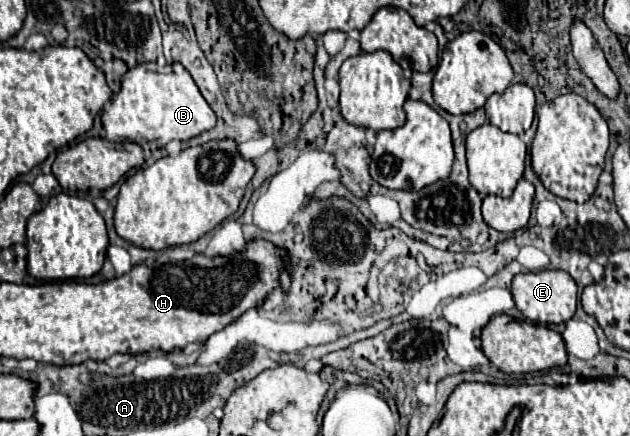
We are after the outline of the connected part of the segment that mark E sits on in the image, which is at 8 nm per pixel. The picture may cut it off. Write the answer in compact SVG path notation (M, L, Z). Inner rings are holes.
M562 270L524 272L524 274L514 276L512 296L514 296L516 308L524 314L524 318L538 322L538 324L560 324L560 322L568 322L576 312L578 286L574 278Z

